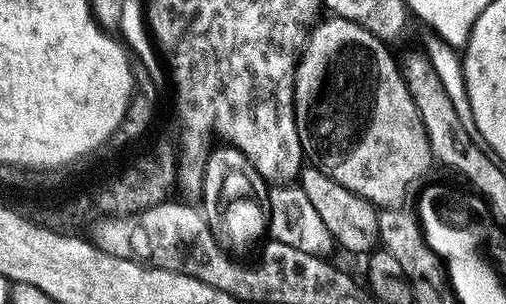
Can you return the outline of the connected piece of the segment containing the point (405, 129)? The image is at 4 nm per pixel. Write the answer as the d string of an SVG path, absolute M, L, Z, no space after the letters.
M327 19L315 25L305 45L301 61L297 66L295 79L295 122L299 125L301 146L303 147L306 159L314 167L320 168L329 179L337 181L341 186L348 188L350 192L355 192L357 195L365 197L365 199L370 200L372 204L378 206L380 209L394 209L396 206L402 205L399 203L406 198L411 184L417 183L430 170L431 162L433 163L431 139L428 136L426 126L422 122L422 116L409 94L407 84L403 80L400 65L397 63L397 60L395 64L390 50L387 49L390 47L384 41L378 40L372 32L362 28L360 24L353 23L352 20Z

